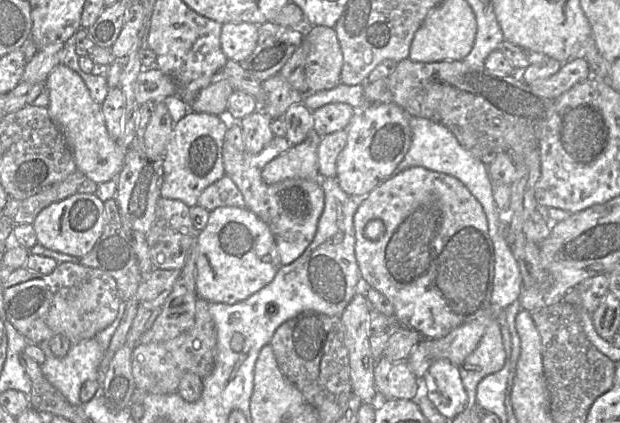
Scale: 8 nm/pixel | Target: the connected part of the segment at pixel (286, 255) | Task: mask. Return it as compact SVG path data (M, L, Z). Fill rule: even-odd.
M274 137L258 154L238 151L230 143L223 143L223 167L241 192L245 208L254 213L269 227L281 266L296 261L312 243L318 221L324 208L324 191L320 183L305 179L286 179L275 184L266 184L261 178L263 168L272 160L287 152L292 145L285 137Z

